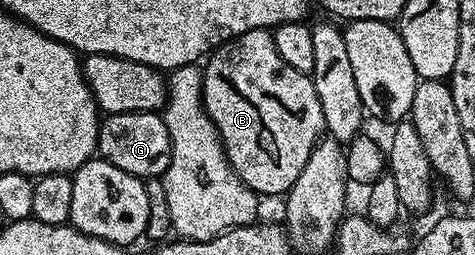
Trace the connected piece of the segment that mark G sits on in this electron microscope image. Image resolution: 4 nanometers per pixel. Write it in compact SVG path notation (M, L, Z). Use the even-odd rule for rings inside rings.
M157 111L106 115L98 128L97 154L116 165L116 169L124 169L124 173L134 175L137 179L157 179L165 175L172 161L172 141L168 137L168 125Z

